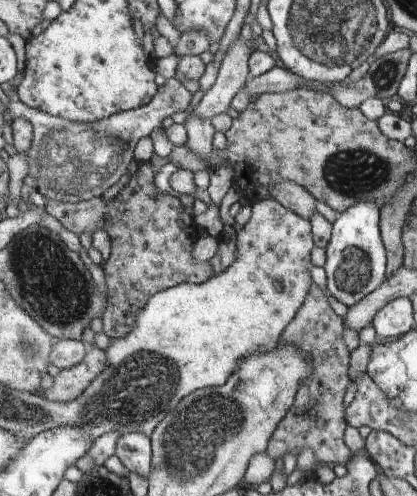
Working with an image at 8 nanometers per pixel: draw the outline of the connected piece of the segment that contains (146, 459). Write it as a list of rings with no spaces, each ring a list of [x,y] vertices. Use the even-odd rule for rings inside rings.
[[[127,433],[117,441],[115,455],[130,471],[148,478],[152,467],[151,440],[143,433]]]

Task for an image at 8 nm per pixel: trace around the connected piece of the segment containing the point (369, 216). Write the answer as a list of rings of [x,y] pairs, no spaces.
[[[361,201],[349,207],[333,223],[331,240],[326,250],[328,291],[347,308],[365,299],[377,290],[388,273],[388,254],[381,238],[381,210],[374,201]]]

